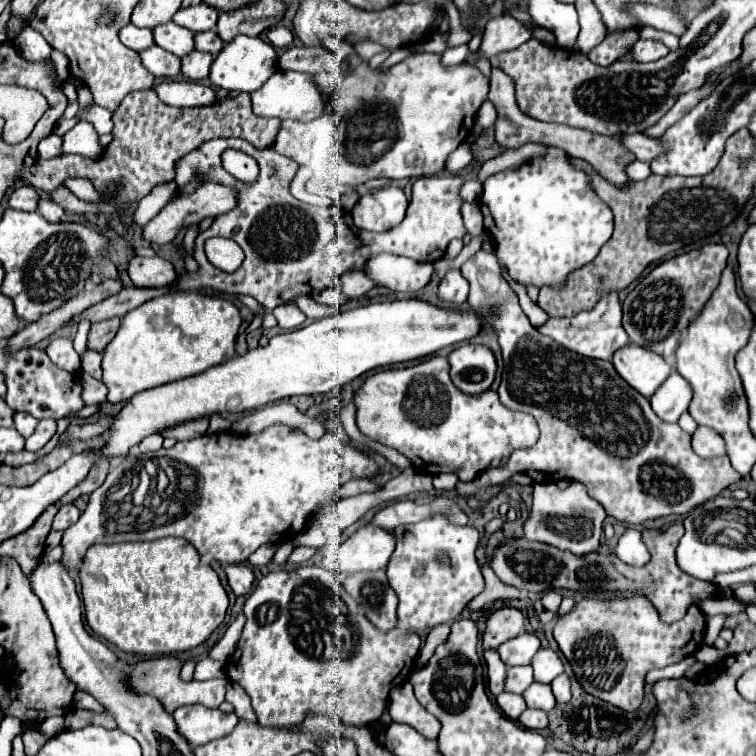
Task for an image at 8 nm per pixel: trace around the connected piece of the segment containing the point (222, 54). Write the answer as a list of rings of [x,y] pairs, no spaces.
[[[237,35],[233,41],[225,43],[225,47],[219,51],[211,65],[209,79],[213,85],[227,89],[227,91],[245,91],[251,93],[257,87],[261,87],[269,75],[277,71],[277,53],[271,43],[259,39],[259,37],[247,37],[247,35]]]

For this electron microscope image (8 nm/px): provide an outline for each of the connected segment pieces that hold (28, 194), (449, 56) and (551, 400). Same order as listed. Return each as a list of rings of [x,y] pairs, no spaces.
[[[23,185],[23,187],[17,187],[11,193],[9,207],[19,209],[19,211],[35,211],[37,209],[37,199],[39,199],[37,189],[33,189],[29,185]]]
[[[467,45],[451,47],[451,49],[447,49],[447,51],[443,53],[443,63],[447,63],[447,65],[457,65],[457,63],[465,61],[465,59],[467,59],[467,55],[469,55]]]
[[[479,251],[471,259],[467,259],[461,265],[461,273],[471,285],[469,291],[469,305],[477,311],[481,311],[489,323],[499,333],[499,345],[503,351],[503,377],[499,385],[499,399],[501,403],[511,411],[529,413],[535,417],[541,429],[539,441],[529,449],[513,451],[513,455],[507,459],[507,465],[497,469],[487,469],[477,475],[471,483],[459,483],[457,491],[465,497],[479,491],[479,487],[485,485],[499,485],[507,481],[515,473],[525,473],[537,483],[555,483],[559,479],[571,479],[579,481],[587,487],[587,493],[591,499],[599,501],[607,515],[615,517],[617,521],[639,525],[647,519],[657,519],[665,515],[683,515],[693,511],[695,507],[703,505],[705,501],[717,497],[723,489],[737,483],[741,475],[731,467],[729,457],[713,457],[713,459],[701,459],[693,449],[689,441],[689,433],[685,433],[679,425],[671,425],[661,421],[651,405],[649,399],[637,393],[631,385],[627,385],[619,373],[615,371],[611,361],[597,361],[583,355],[577,355],[559,343],[553,343],[551,337],[539,333],[531,327],[527,315],[521,311],[519,301],[511,285],[501,275],[501,267],[497,265],[495,253]]]

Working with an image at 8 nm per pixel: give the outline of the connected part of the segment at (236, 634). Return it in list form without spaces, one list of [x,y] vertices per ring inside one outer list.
[[[241,613],[239,617],[235,619],[235,623],[225,631],[225,637],[211,649],[211,657],[217,659],[217,661],[227,661],[229,655],[235,651],[235,645],[237,645],[237,639],[241,637],[241,627],[243,627],[243,619],[241,619]]]

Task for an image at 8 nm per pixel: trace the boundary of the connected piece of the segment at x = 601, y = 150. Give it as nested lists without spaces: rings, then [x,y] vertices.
[[[491,67],[491,91],[489,91],[489,101],[495,105],[497,109],[497,121],[495,121],[495,141],[505,147],[505,149],[519,149],[525,143],[539,143],[539,145],[553,145],[559,149],[565,149],[571,157],[575,159],[583,159],[591,165],[591,169],[595,173],[599,173],[603,179],[607,179],[611,185],[623,189],[631,183],[629,175],[625,173],[625,167],[635,161],[635,155],[625,149],[623,141],[619,139],[619,135],[597,135],[585,129],[573,129],[573,127],[565,127],[565,125],[553,125],[553,123],[539,123],[537,119],[529,119],[527,115],[523,115],[523,111],[517,107],[515,103],[515,83],[513,79],[497,69]]]

